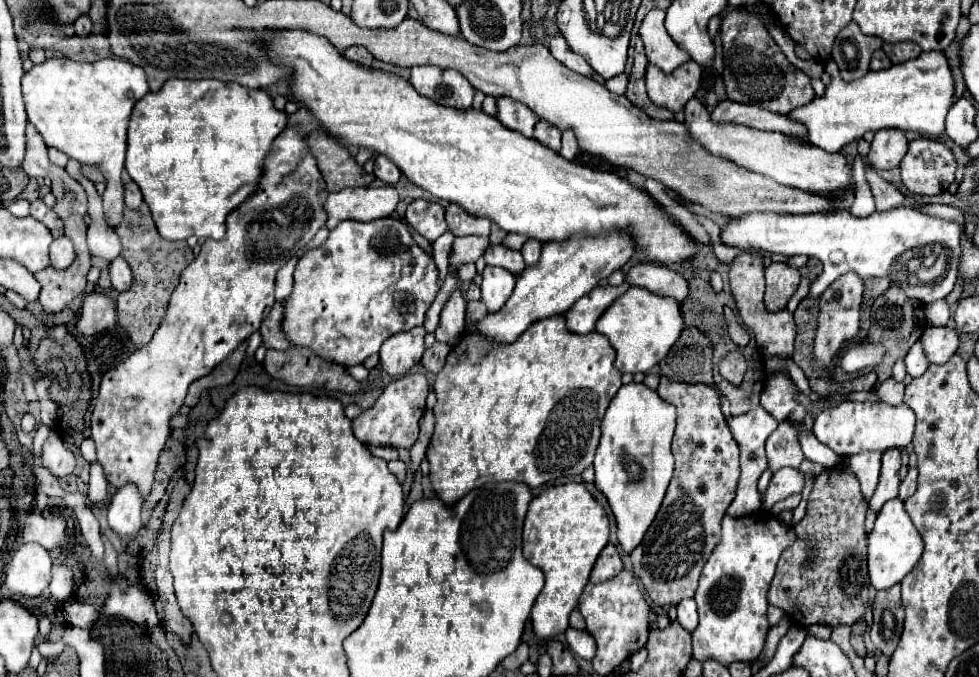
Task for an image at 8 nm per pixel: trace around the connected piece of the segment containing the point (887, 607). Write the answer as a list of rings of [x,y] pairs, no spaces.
[[[901,585],[887,591],[877,591],[873,601],[873,627],[871,641],[885,655],[891,657],[903,631],[903,605]]]

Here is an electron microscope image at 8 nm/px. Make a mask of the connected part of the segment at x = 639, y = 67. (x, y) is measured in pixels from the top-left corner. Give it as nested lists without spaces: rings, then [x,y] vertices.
[[[637,37],[637,43],[635,43],[635,63],[633,63],[633,71],[629,75],[629,87],[627,87],[627,93],[625,97],[629,97],[629,101],[633,101],[633,105],[637,105],[641,111],[645,111],[649,117],[655,117],[655,119],[673,119],[675,113],[669,111],[669,109],[663,109],[663,107],[657,107],[649,97],[647,97],[647,91],[645,91],[645,69],[647,69],[647,55],[645,55],[645,49],[643,49],[643,43],[641,39]]]

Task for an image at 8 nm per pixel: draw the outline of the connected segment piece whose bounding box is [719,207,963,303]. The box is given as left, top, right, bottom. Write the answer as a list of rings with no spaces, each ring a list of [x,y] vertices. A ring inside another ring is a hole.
[[[899,207],[893,211],[885,211],[885,213],[873,213],[863,219],[851,215],[847,209],[837,209],[837,211],[829,211],[829,213],[797,213],[797,215],[793,215],[793,213],[743,213],[741,217],[731,217],[727,221],[727,225],[721,229],[719,237],[721,237],[721,243],[729,245],[729,247],[761,249],[761,251],[769,251],[769,253],[783,253],[787,257],[807,255],[821,259],[823,273],[821,273],[821,279],[812,282],[809,290],[811,297],[821,295],[837,277],[845,275],[851,269],[855,273],[859,273],[863,279],[891,277],[895,261],[909,249],[919,247],[917,253],[929,253],[929,263],[933,261],[933,281],[925,281],[923,297],[919,297],[919,301],[933,303],[937,299],[947,297],[957,283],[959,259],[961,259],[961,235],[963,235],[963,225],[959,225],[957,221],[927,215],[927,213],[909,209],[909,207]]]

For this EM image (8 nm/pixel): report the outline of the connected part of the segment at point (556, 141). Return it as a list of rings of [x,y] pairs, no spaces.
[[[537,123],[535,139],[541,145],[549,147],[551,151],[557,151],[559,153],[559,149],[561,149],[561,131],[555,131],[555,127],[549,125],[549,123]]]

